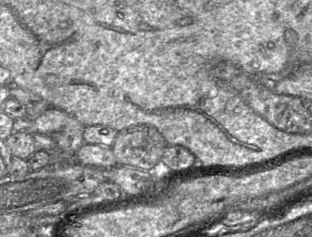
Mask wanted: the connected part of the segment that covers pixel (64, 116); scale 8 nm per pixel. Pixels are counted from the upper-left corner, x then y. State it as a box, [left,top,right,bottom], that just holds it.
[28,107,84,153]

